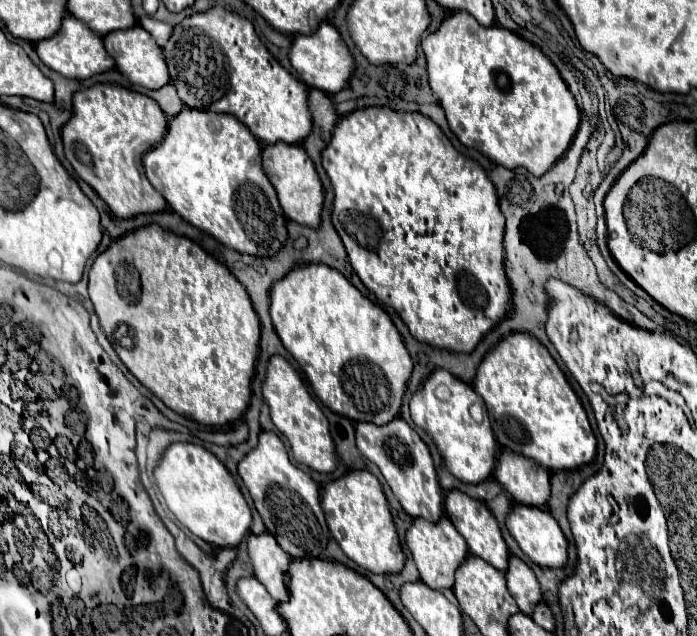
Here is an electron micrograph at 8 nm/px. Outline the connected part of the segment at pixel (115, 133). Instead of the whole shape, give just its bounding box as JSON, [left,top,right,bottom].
[61,83,167,219]

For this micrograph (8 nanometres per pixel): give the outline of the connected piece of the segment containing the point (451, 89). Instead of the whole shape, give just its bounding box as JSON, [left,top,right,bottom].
[423,11,579,177]

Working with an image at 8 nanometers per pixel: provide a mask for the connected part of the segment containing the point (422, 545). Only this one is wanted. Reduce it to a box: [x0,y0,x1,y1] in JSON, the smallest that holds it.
[405,515,469,589]

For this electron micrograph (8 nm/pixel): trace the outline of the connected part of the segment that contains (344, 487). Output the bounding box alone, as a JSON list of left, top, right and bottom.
[321,471,405,573]

